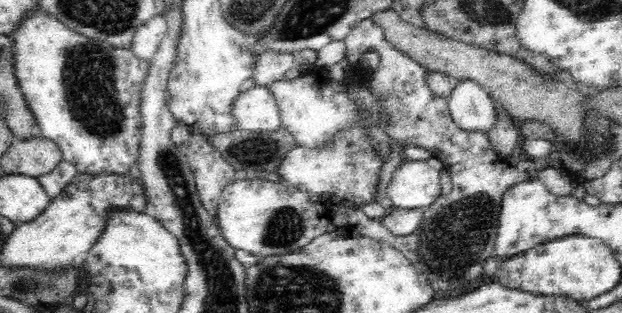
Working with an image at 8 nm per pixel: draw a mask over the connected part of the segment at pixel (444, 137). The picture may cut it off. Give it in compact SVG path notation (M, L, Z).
M373 18L360 20L352 27L344 42L347 47L345 56L350 61L358 60L368 50L375 51L380 56L379 67L374 71L374 82L370 83L370 88L377 92L393 92L393 98L399 98L387 104L387 112L393 114L393 123L385 132L396 141L424 148L432 158L440 159L450 171L453 186L449 194L437 196L430 206L421 209L420 224L408 235L390 232L383 225L382 218L368 218L360 208L348 208L346 204L329 205L331 211L347 211L348 225L362 236L369 236L400 249L429 278L430 285L435 290L442 290L441 295L478 280L486 273L482 269L486 259L495 255L500 194L508 186L530 180L533 173L521 171L507 163L494 151L486 133L468 132L460 128L452 118L449 97L434 92L427 85L430 74L434 73L422 67L407 52L398 49L396 43L388 41L384 28L376 25Z

